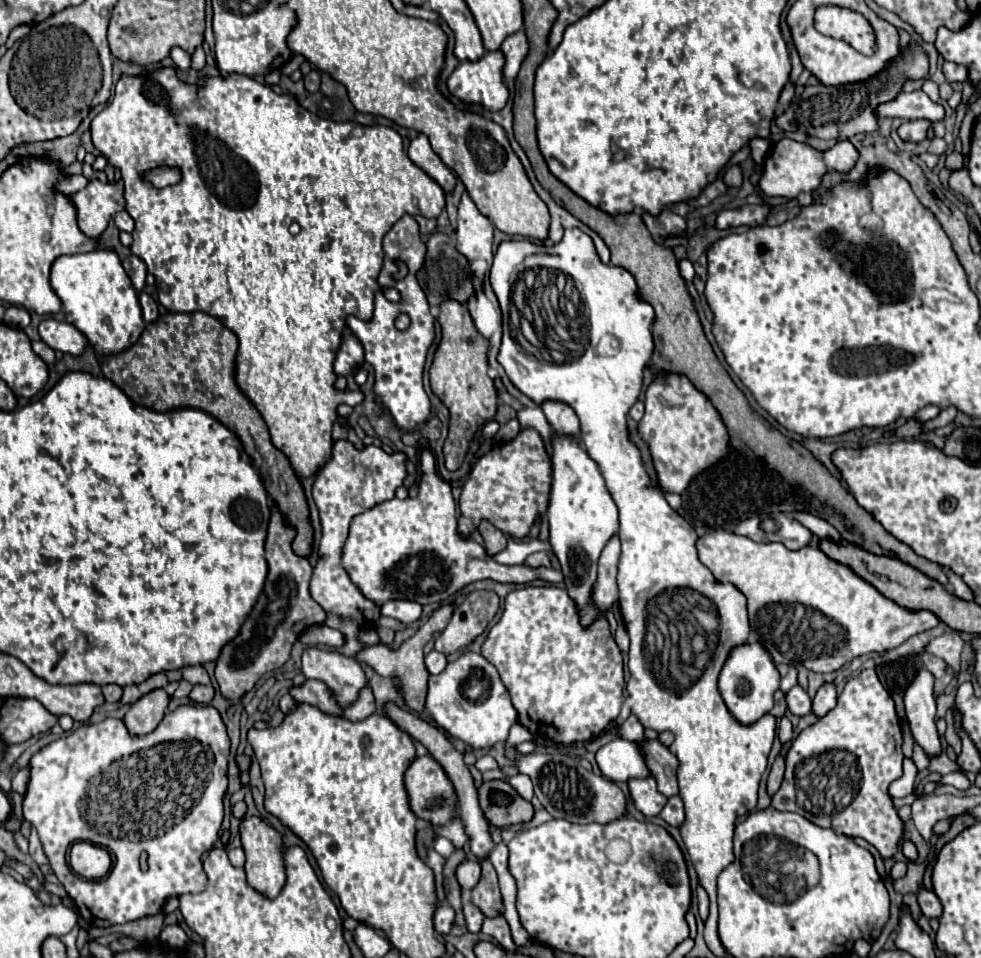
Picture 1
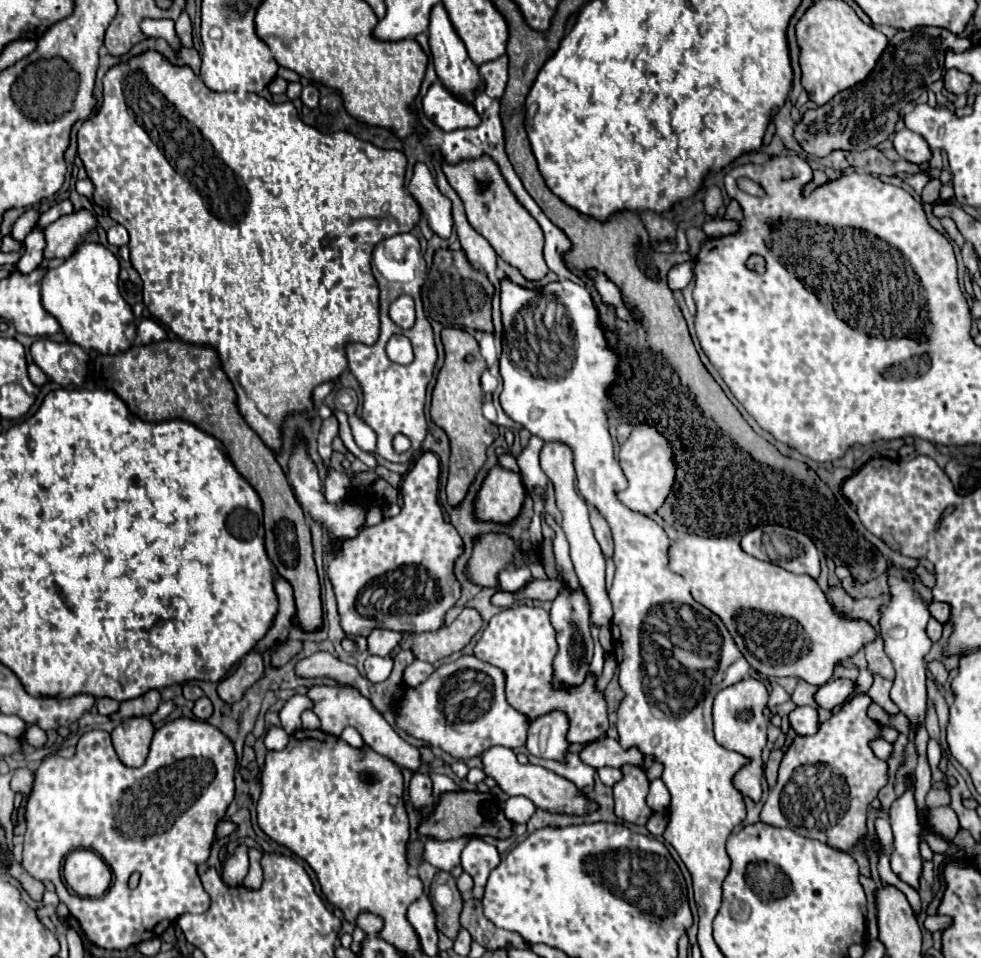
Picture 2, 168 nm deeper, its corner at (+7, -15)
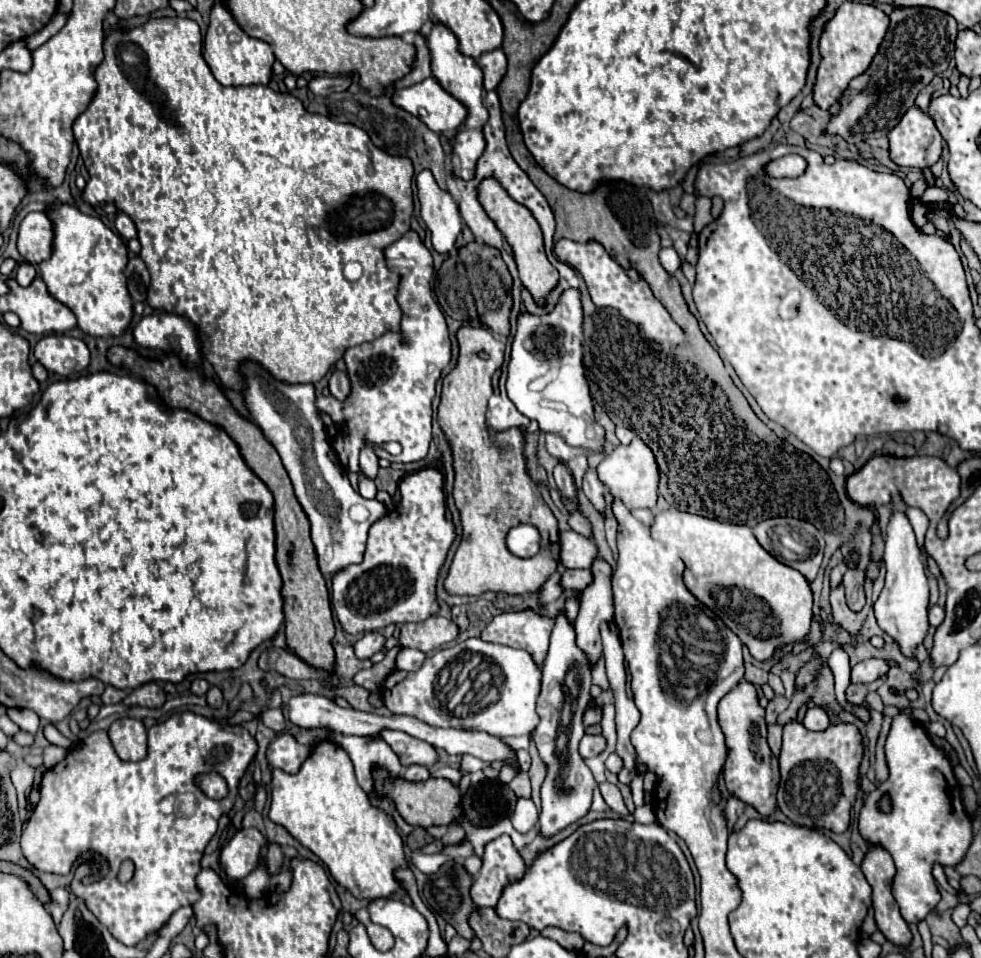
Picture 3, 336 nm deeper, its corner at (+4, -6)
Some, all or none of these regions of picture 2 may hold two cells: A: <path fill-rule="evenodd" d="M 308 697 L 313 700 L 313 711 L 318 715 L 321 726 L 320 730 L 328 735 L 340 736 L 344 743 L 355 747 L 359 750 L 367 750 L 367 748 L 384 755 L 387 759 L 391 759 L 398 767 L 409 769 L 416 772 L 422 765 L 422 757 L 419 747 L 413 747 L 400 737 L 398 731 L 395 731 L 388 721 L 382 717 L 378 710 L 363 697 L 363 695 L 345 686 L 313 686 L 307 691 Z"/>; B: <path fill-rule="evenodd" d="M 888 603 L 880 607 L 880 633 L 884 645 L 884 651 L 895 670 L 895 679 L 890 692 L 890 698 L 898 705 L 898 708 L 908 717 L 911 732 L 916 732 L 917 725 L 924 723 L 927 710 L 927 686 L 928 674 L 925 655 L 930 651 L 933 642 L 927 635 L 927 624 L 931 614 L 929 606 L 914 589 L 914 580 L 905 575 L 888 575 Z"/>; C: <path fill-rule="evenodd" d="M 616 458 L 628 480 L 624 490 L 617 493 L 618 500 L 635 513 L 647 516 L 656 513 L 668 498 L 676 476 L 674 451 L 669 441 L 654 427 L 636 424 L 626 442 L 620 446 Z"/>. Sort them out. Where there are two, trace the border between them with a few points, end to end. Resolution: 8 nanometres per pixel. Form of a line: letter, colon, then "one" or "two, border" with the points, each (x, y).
A: two, border (340, 735), (346, 726), (351, 725), (363, 738), (367, 747)
B: one
C: one

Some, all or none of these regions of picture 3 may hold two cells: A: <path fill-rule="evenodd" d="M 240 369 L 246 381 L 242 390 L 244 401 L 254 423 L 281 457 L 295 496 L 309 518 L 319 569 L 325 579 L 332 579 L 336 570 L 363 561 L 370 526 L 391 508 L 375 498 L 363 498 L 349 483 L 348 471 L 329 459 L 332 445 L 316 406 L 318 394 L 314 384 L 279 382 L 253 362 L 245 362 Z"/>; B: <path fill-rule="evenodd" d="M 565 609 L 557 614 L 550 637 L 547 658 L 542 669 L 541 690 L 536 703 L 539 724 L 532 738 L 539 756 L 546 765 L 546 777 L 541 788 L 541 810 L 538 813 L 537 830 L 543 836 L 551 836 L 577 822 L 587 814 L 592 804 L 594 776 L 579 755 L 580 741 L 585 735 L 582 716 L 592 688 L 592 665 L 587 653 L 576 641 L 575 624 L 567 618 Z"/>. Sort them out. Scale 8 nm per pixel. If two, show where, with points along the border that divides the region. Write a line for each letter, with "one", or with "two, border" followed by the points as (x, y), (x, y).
A: one
B: one

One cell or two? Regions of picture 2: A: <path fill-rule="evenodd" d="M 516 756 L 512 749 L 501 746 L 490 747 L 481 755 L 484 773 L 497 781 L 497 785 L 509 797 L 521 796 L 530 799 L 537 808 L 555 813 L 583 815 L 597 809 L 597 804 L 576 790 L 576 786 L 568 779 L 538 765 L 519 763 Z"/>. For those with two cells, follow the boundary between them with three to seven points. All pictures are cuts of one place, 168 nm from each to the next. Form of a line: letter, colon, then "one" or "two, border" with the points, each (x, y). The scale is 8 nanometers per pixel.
A: one

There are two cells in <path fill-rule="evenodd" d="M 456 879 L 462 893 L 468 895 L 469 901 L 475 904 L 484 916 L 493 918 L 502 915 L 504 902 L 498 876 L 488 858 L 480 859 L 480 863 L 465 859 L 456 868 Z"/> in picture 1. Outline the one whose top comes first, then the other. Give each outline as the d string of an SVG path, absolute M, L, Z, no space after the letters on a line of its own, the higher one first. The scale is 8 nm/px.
M488 858L480 859L481 877L468 899L483 912L484 916L493 918L502 915L504 902L498 885L498 876Z
M465 859L465 861L461 862L459 867L456 868L456 879L458 880L458 884L460 884L460 890L464 895L468 895L470 890L475 888L480 877L480 863Z

